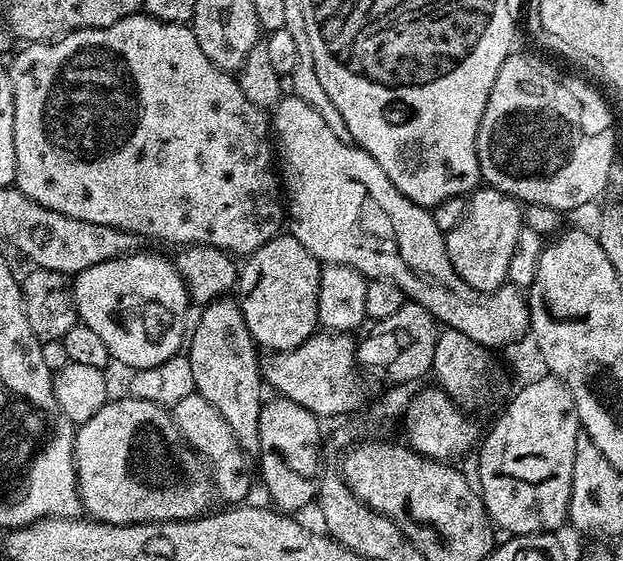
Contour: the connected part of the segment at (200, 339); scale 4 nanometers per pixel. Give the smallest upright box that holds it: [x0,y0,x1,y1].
[188,300,264,451]

